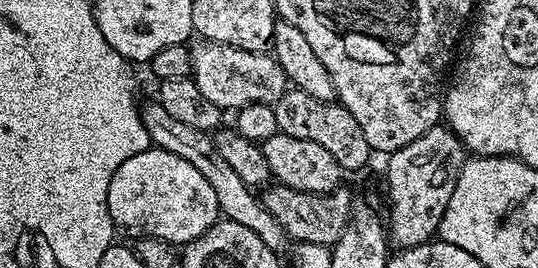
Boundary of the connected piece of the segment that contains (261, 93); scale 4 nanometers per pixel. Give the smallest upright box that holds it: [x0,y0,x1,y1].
[191,41,288,109]

